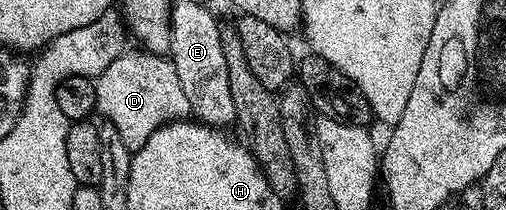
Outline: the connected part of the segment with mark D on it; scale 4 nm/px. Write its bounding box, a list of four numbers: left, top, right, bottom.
[94,49,192,152]

